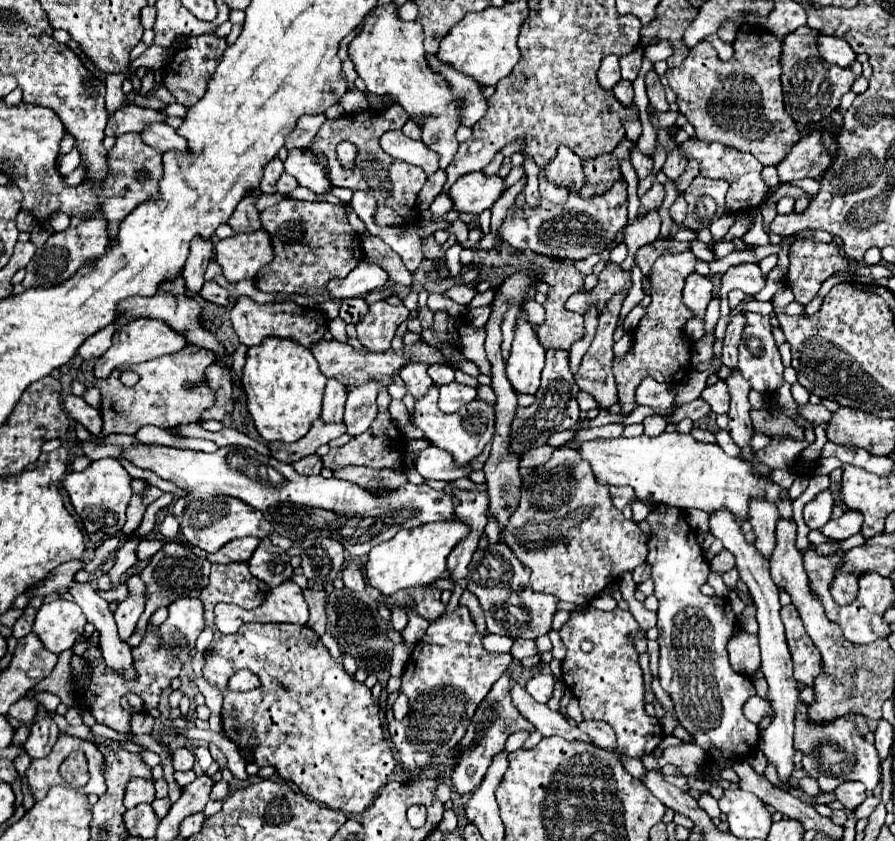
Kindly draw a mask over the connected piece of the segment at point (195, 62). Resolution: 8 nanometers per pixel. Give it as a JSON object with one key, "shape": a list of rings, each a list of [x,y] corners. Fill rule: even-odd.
{"shape":[[[210,33],[210,35],[192,37],[186,47],[180,47],[180,51],[172,55],[170,63],[164,67],[164,81],[166,81],[166,87],[172,91],[172,95],[178,99],[178,103],[192,107],[196,101],[200,101],[200,97],[204,97],[208,79],[216,71],[216,65],[220,63],[224,49],[226,49],[226,41]]]}

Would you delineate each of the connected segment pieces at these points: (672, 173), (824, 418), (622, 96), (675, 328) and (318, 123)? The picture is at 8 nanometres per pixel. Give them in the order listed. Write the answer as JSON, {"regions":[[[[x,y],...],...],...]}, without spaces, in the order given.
{"regions":[[[[674,149],[674,151],[668,153],[668,159],[666,159],[666,163],[664,163],[662,169],[664,169],[664,173],[666,173],[668,179],[676,181],[676,179],[680,179],[680,175],[684,173],[686,163],[688,163],[688,161],[678,153],[678,149]]],[[[808,403],[806,407],[798,407],[798,413],[816,425],[828,425],[828,419],[832,419],[832,413],[824,405]]],[[[622,79],[614,89],[614,95],[616,95],[616,99],[620,101],[620,103],[624,103],[624,105],[630,105],[632,103],[632,83],[630,81],[626,81],[626,79]]],[[[684,251],[676,255],[662,255],[650,271],[650,297],[652,303],[646,307],[646,315],[640,319],[638,329],[634,331],[634,345],[624,359],[614,359],[614,377],[618,385],[618,401],[622,405],[622,413],[630,413],[636,407],[634,391],[644,377],[654,377],[660,383],[678,383],[684,379],[690,367],[690,341],[684,333],[684,325],[690,319],[690,311],[682,303],[684,279],[694,271],[694,253]]],[[[324,113],[302,117],[302,119],[296,123],[294,131],[288,135],[288,139],[286,139],[286,147],[288,147],[288,149],[294,149],[294,147],[308,149],[310,143],[312,143],[312,139],[316,137],[316,133],[318,133],[318,129],[322,127],[324,121],[326,121]]]]}

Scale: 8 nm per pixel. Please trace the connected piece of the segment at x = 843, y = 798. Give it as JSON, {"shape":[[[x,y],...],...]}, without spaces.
{"shape":[[[844,781],[834,789],[836,799],[850,811],[854,811],[866,799],[866,787],[856,781]]]}

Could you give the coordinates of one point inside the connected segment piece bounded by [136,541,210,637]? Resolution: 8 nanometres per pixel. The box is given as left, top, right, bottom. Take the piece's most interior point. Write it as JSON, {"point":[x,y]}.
{"point":[174,572]}

